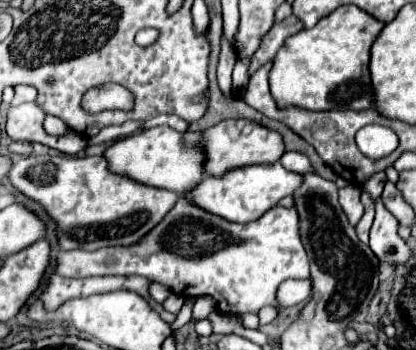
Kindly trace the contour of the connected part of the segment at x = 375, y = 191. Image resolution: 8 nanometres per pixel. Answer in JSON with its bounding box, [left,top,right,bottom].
[361,171,387,199]

